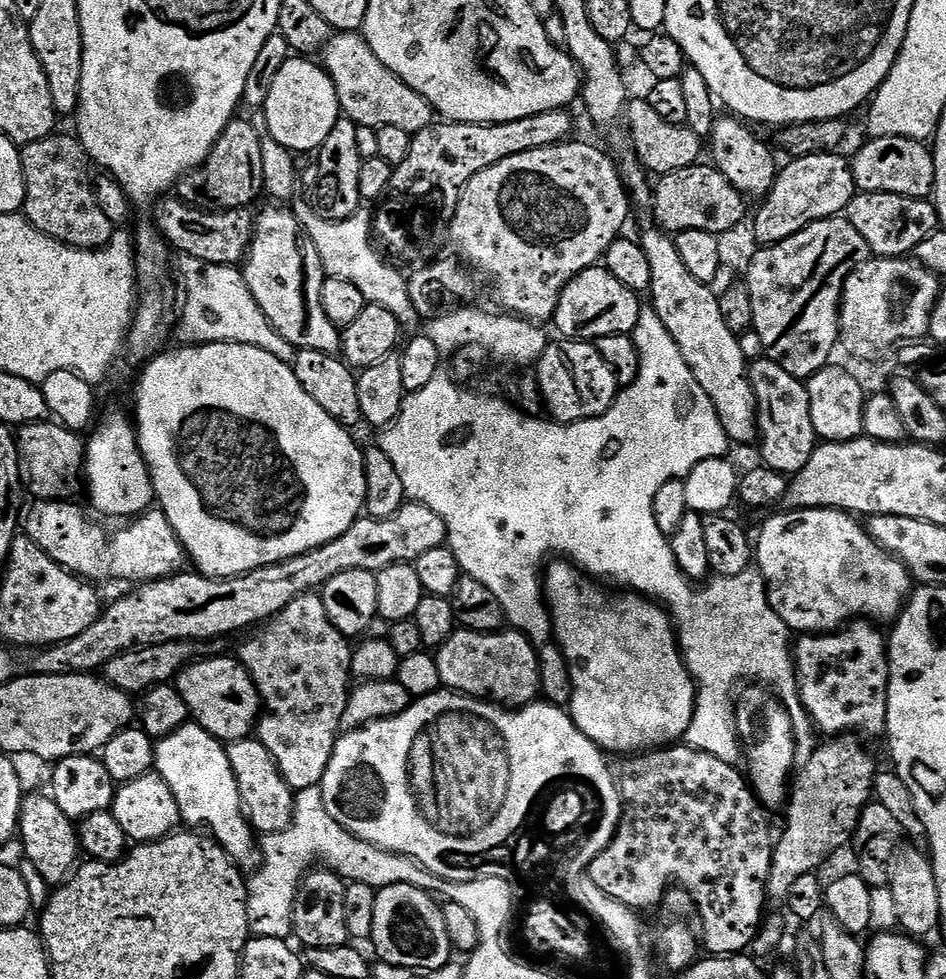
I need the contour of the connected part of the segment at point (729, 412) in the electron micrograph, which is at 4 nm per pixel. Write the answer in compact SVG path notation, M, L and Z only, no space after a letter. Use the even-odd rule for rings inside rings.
M659 227L639 237L638 242L646 250L650 262L650 307L662 318L662 326L670 330L670 338L678 342L686 366L698 378L698 386L706 390L710 402L716 408L718 418L724 427L729 441L736 444L755 445L758 440L758 421L756 418L756 395L748 380L749 361L744 359L738 336L731 332L727 318L720 309L720 297L707 284L698 282L676 249L676 241L669 233Z

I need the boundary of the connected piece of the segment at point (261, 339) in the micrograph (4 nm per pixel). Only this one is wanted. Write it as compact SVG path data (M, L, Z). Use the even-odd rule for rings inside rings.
M189 256L181 259L178 276L184 279L182 284L182 311L178 316L178 332L181 341L192 346L202 344L249 344L255 348L274 354L283 364L295 365L297 348L262 314L250 286L246 286L244 273L231 264L207 264ZM184 308L184 313L183 312ZM181 315L181 316L180 316Z

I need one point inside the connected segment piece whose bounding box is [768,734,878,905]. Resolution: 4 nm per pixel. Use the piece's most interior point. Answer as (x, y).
(837, 782)

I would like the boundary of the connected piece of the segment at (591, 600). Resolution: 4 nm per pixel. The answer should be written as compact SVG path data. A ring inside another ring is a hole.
M556 558L547 565L542 576L544 595L546 603L552 614L552 626L554 629L554 640L560 651L565 656L569 668L569 680L572 683L572 698L570 711L572 720L604 753L628 752L624 754L643 754L657 748L666 748L683 741L688 735L688 727L694 718L696 710L696 683L692 681L692 675L684 664L684 656L680 653L678 643L678 632L672 623L672 617L657 601L645 598L631 590L612 590L607 592L603 583L597 582L593 577L583 573L575 564L564 558Z

